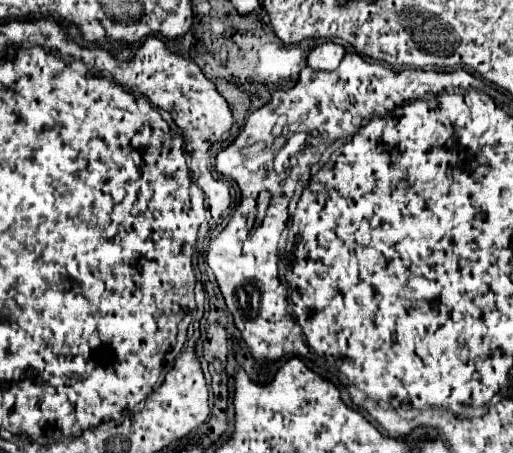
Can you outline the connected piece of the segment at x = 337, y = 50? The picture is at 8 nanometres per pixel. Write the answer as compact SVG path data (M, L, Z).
M324 42L316 46L308 56L308 66L314 70L336 70L342 62L346 50L342 44L336 42Z

